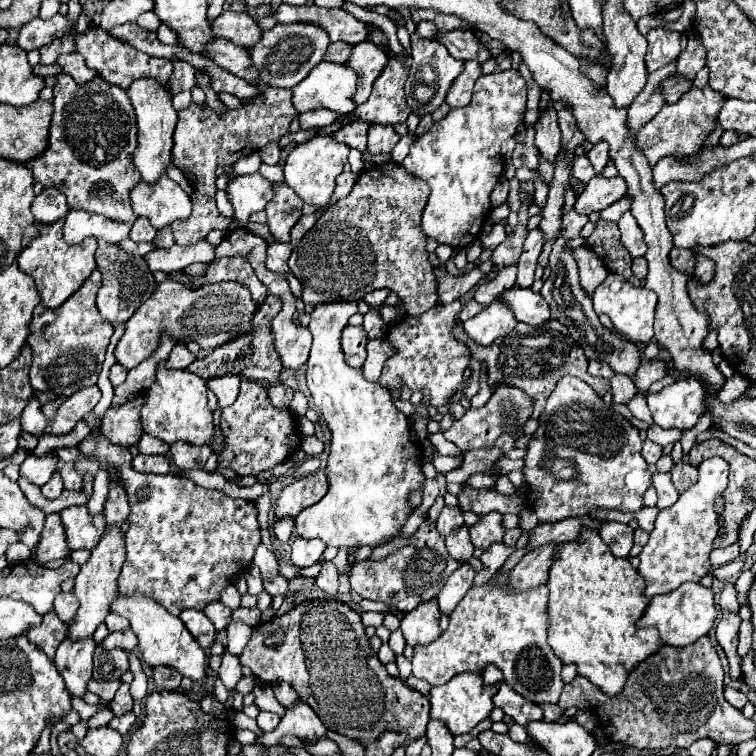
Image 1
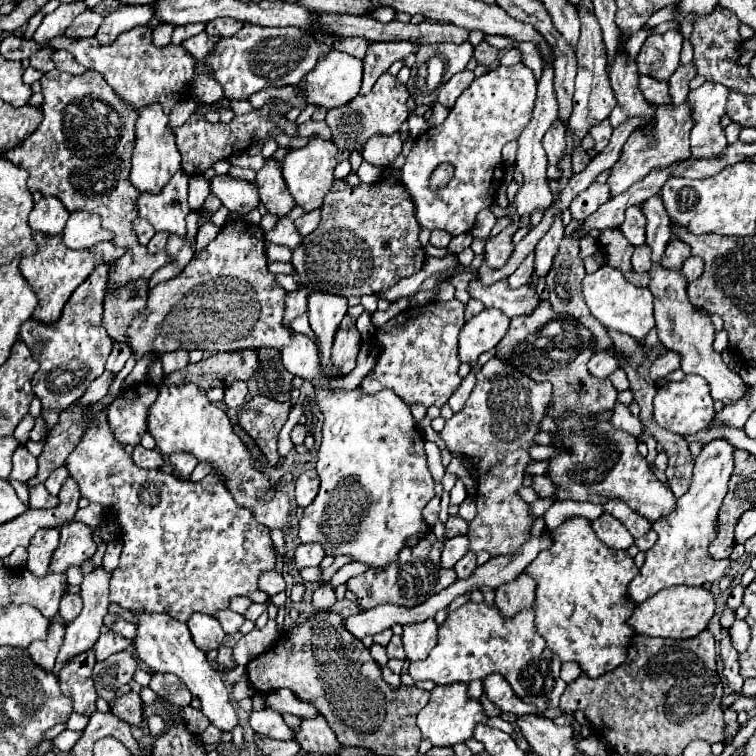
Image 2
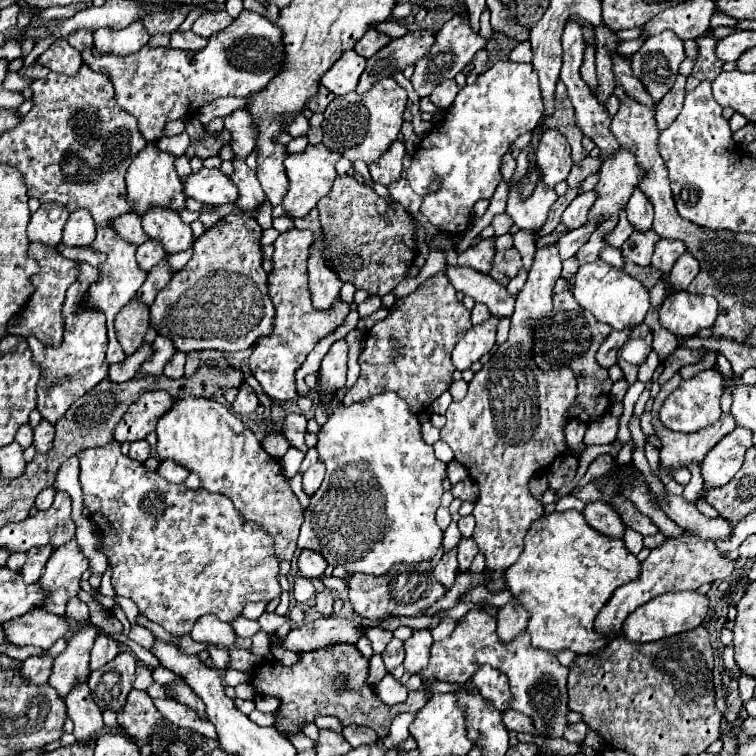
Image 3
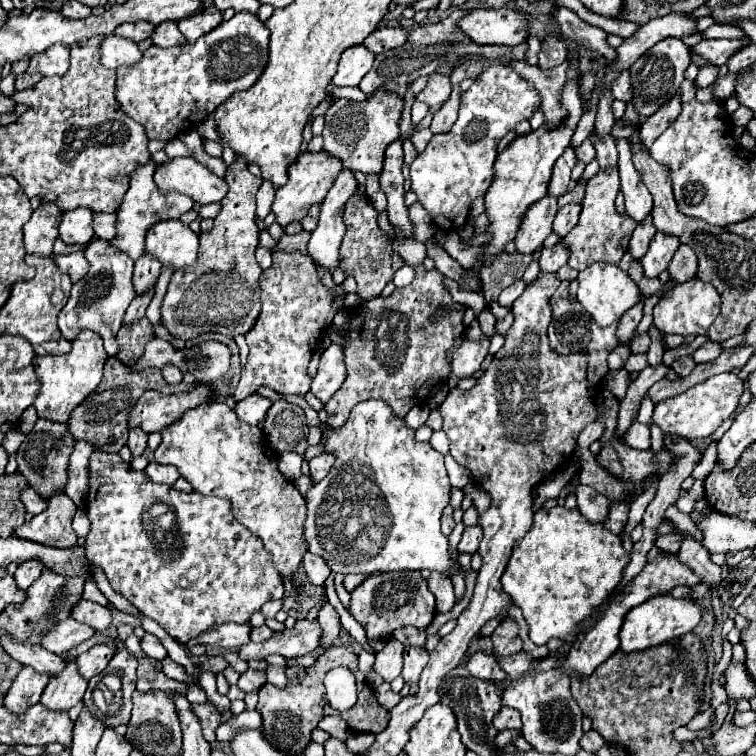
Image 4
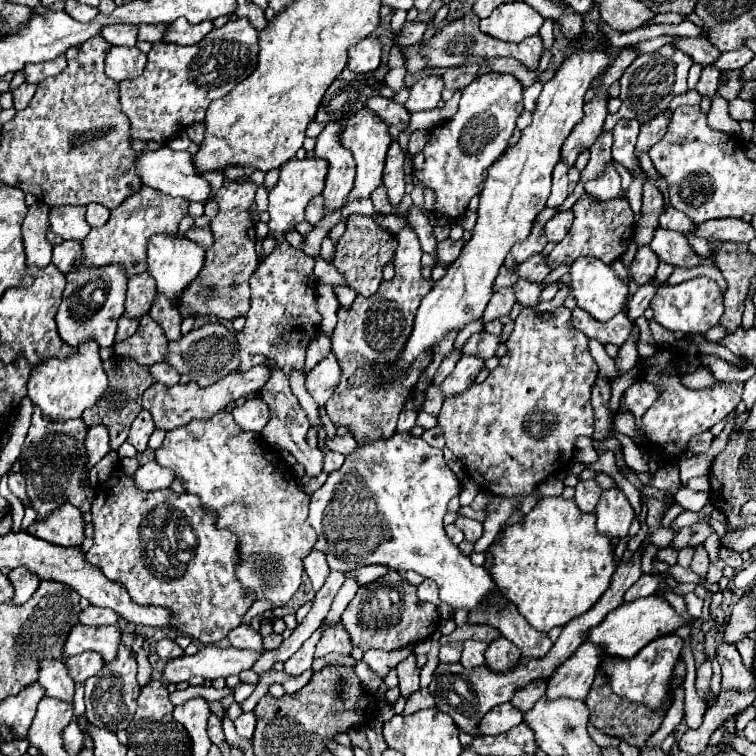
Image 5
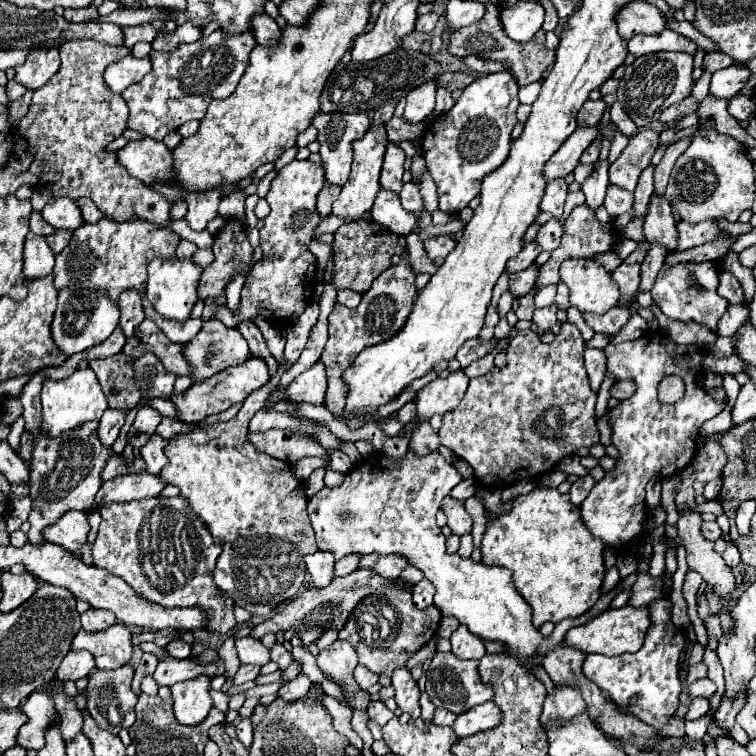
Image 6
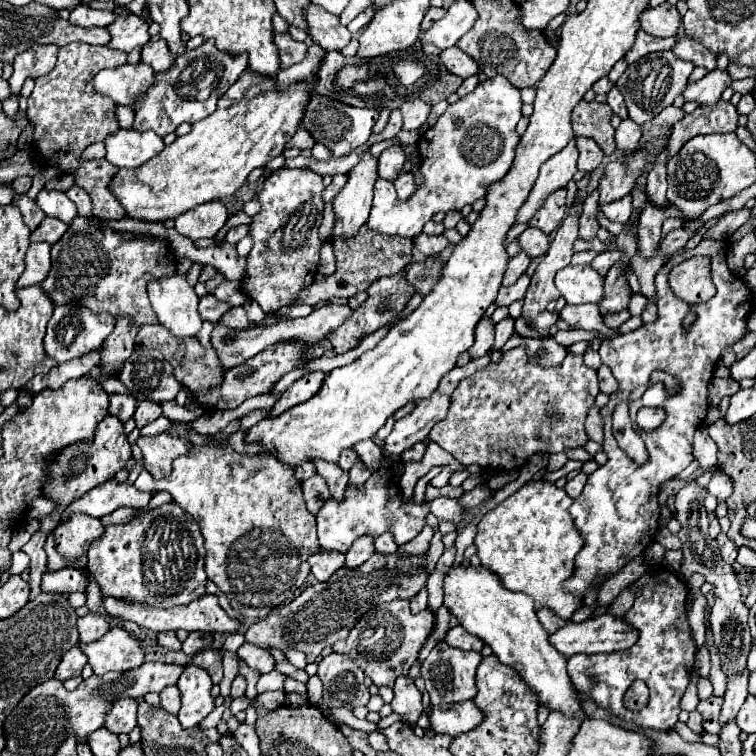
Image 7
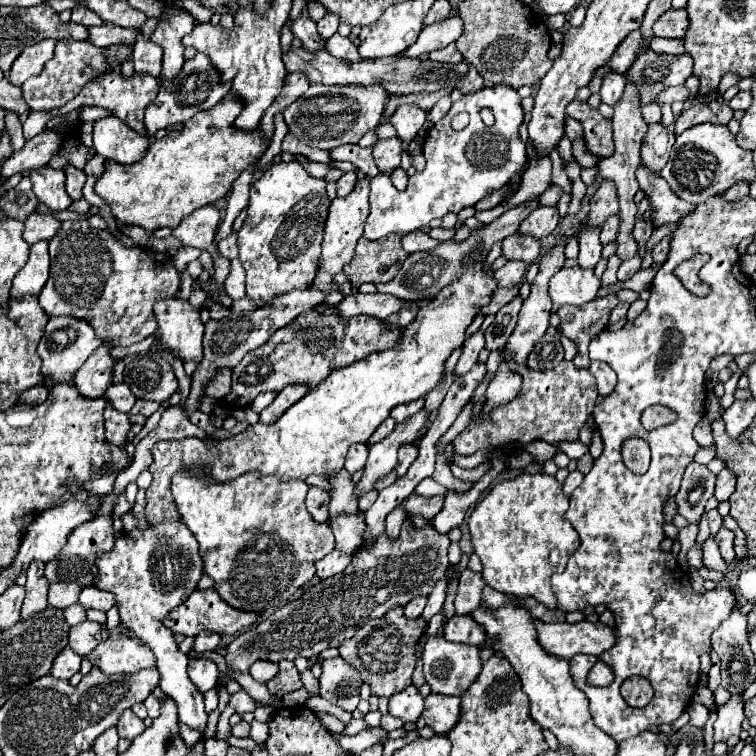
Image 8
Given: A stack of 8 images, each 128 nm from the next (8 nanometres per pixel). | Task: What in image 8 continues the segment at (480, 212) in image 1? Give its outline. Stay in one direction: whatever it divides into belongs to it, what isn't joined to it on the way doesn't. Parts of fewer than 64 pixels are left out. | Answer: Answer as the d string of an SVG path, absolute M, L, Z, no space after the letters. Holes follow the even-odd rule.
M506 84L486 86L474 94L462 96L452 104L450 112L432 126L424 142L426 170L410 176L406 190L396 190L388 174L378 174L370 180L370 214L364 228L364 238L378 240L386 234L398 232L408 234L420 226L430 224L434 218L442 218L448 212L458 214L466 206L474 206L484 196L496 192L512 180L512 176L524 172L528 156L526 146L518 136L524 110L514 88ZM480 108L494 110L494 126L484 126L478 116ZM458 112L470 114L470 124L456 132L450 126L450 120Z

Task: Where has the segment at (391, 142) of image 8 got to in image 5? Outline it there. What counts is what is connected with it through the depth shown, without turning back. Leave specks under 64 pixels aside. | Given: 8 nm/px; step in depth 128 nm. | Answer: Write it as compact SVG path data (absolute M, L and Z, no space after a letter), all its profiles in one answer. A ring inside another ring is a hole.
M394 140L386 154L386 168L384 168L384 186L388 190L390 204L396 206L404 196L404 154Z

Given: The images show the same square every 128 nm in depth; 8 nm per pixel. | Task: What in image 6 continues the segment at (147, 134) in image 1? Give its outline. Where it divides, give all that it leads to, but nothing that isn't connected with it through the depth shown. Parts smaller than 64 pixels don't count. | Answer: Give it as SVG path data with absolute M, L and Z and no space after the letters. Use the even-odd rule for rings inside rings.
M102 218L96 224L82 224L70 238L70 244L56 256L54 266L54 286L58 290L62 288L98 288L106 292L106 296L112 302L118 302L118 296L124 290L136 290L142 296L142 306L146 318L154 320L162 332L172 342L188 342L192 340L200 328L202 318L192 318L188 322L170 322L158 312L154 312L154 306L146 300L146 268L154 256L170 258L176 256L176 248L180 244L180 236L172 232L166 226L156 226L144 220L130 220L130 222L114 222Z

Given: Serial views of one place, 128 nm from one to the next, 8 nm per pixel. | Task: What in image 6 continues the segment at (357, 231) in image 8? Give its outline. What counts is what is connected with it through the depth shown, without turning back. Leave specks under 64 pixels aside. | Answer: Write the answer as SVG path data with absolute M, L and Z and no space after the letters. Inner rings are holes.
M374 124L370 126L370 130L366 132L366 136L362 140L354 142L354 162L352 162L352 170L350 170L350 180L346 180L338 200L332 204L332 214L334 216L340 216L344 220L358 220L366 212L370 212L370 208L374 204L374 198L376 198L376 192L380 190L378 176L380 176L380 166L382 166L382 160L384 160L386 146L388 146L386 128L384 126L374 126Z

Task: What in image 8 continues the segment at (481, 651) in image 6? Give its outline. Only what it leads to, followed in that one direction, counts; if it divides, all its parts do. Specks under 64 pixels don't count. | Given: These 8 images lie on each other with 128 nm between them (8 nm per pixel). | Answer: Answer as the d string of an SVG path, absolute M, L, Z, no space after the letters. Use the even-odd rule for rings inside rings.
M454 614L452 618L446 620L444 624L444 638L450 642L466 642L466 644L480 644L486 632L482 632L482 626L470 616L458 616Z

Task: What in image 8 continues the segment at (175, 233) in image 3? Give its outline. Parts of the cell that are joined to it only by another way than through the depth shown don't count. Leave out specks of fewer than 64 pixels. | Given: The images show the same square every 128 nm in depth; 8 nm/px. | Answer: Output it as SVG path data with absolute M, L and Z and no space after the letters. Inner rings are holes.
M166 298L158 300L154 304L154 316L158 320L158 330L160 330L160 340L164 346L174 352L182 362L196 360L198 364L202 362L202 334L204 334L204 324L200 322L200 314L196 308L192 308L188 302L180 298Z

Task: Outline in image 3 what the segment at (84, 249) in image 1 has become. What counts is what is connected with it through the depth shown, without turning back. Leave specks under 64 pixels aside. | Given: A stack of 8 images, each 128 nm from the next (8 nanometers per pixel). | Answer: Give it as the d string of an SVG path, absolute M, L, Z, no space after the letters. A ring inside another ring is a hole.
M30 244L28 256L32 256L40 264L40 272L32 278L34 280L34 294L26 302L26 306L18 312L18 316L12 318L7 326L8 334L18 334L18 336L36 336L40 342L48 346L58 346L62 342L64 334L64 316L62 316L62 304L68 286L78 278L78 268L74 260L66 260L64 256L58 254L56 248L46 248L42 244Z

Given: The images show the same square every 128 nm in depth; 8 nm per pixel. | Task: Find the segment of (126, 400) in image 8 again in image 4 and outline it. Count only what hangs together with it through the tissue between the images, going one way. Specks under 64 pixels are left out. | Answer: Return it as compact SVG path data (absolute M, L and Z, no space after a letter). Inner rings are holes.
M78 440L74 446L74 452L70 456L70 468L68 468L68 484L64 488L64 494L68 494L76 506L82 506L88 492L88 462L94 452L94 444L88 440Z

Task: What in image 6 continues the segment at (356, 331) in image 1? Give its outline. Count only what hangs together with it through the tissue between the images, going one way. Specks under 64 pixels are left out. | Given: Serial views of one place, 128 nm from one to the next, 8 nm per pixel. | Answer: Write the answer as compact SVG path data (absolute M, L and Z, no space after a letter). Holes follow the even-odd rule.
M316 362L310 370L302 372L284 390L284 394L292 402L324 404L324 394L326 394L326 372L324 372L324 364L322 362Z

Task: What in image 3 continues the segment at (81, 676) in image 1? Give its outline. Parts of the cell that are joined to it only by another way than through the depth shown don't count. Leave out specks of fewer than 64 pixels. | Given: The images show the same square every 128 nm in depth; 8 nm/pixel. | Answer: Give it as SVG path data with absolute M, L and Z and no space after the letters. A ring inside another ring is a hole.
M80 684L76 686L66 698L64 698L66 706L68 706L68 716L74 722L74 736L76 742L86 744L86 740L90 740L96 732L100 732L104 728L102 724L102 712L96 706L96 702L90 696L88 684Z

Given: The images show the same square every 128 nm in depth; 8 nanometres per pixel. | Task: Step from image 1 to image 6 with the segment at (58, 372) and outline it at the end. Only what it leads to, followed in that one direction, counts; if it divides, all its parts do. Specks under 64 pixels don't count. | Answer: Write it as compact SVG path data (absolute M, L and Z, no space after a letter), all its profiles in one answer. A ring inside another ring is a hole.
M54 230L50 236L46 236L46 242L52 248L52 252L58 254L68 244L70 236L72 236L72 232L58 232L58 230ZM76 370L72 376L64 380L46 380L42 388L42 422L40 422L40 436L60 436L70 432L70 428L78 428L78 424L100 420L102 412L108 408L106 396L96 374L86 370Z

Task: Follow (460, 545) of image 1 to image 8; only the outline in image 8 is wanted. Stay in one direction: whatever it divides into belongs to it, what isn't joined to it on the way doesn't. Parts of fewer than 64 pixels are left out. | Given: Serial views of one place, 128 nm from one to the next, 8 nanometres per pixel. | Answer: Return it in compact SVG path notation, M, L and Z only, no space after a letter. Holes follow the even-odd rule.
M418 596L418 598L410 600L410 602L404 606L404 616L410 618L410 620L414 620L414 618L418 618L418 616L422 614L424 606L426 606L426 598L424 598L424 596Z

